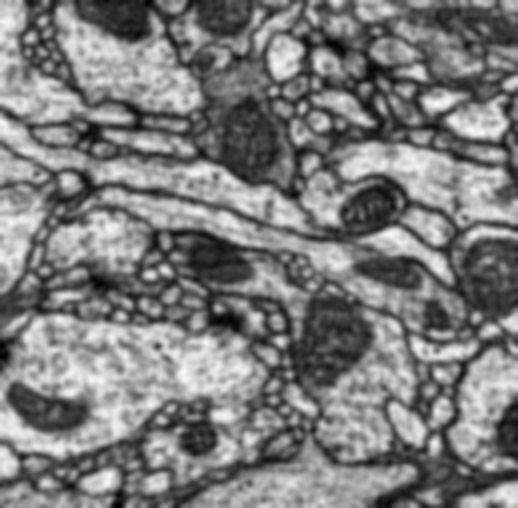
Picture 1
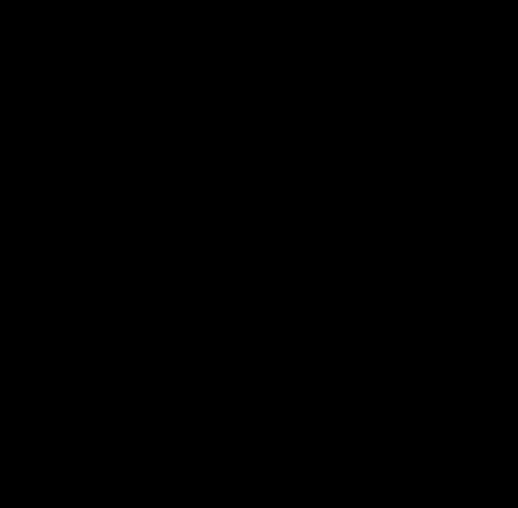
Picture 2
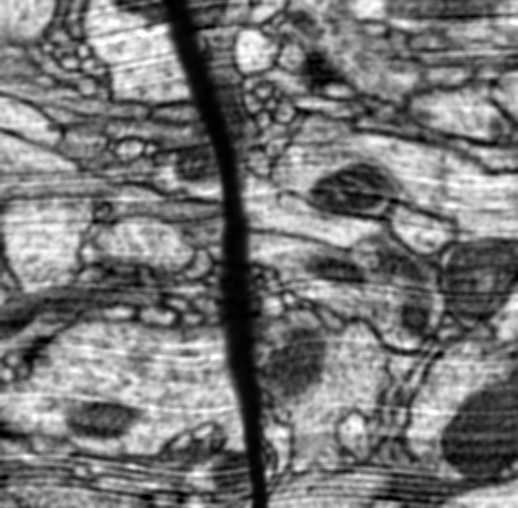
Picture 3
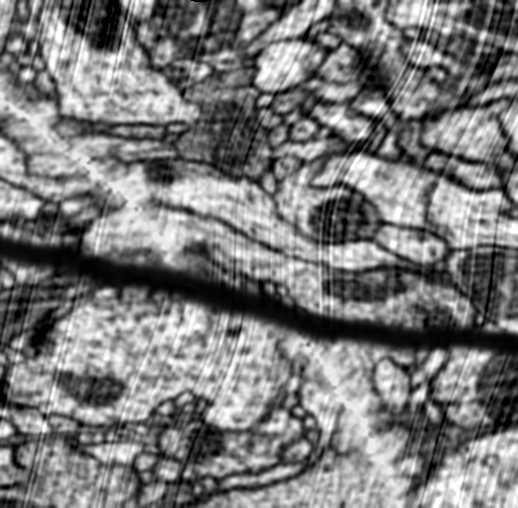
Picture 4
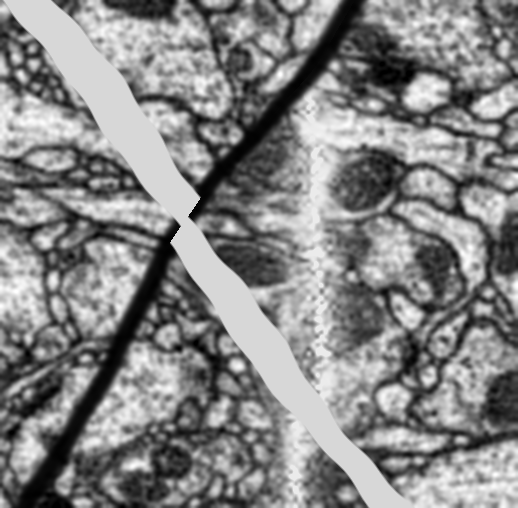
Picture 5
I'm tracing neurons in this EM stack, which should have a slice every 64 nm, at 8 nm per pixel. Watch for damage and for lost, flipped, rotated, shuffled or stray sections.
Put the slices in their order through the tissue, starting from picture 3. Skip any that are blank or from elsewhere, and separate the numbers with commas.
3, 4, 1, 5

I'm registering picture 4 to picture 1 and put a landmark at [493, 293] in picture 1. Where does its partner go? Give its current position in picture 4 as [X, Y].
[500, 298]

